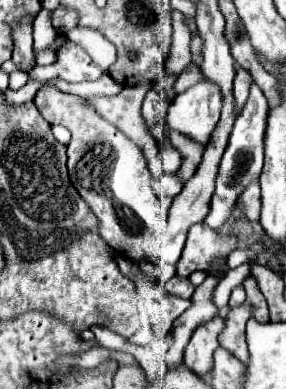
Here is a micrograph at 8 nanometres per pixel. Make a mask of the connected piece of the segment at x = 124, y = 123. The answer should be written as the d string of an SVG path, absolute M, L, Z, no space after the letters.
M144 83L138 87L124 87L118 95L102 95L102 97L88 97L88 105L92 105L104 119L108 119L114 127L124 131L132 141L136 141L148 161L148 167L154 175L162 175L162 161L160 161L160 147L152 139L148 131L140 107L144 95L150 91L152 83Z

